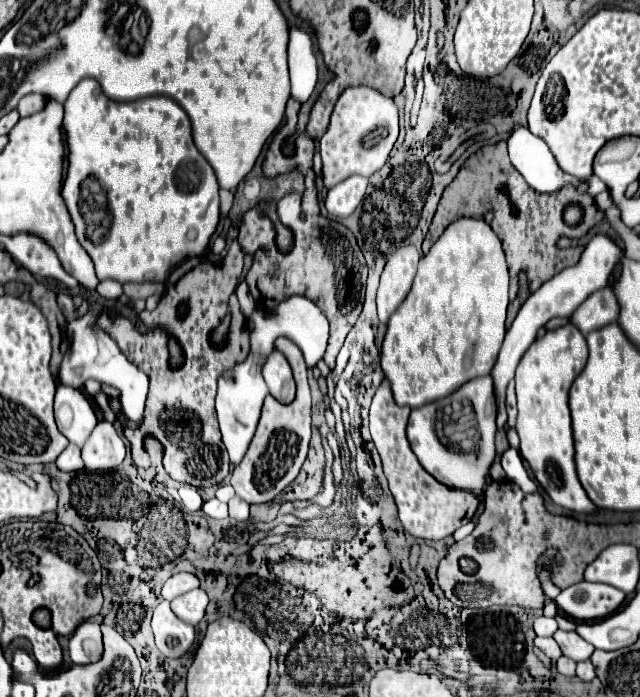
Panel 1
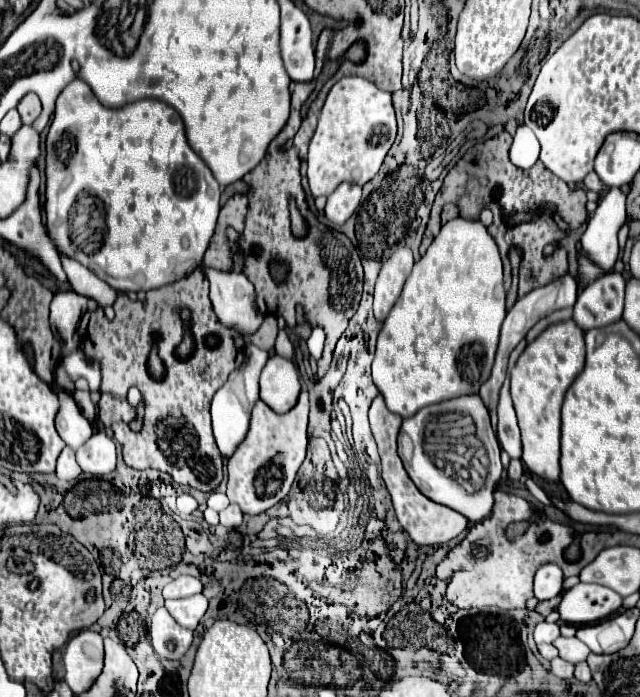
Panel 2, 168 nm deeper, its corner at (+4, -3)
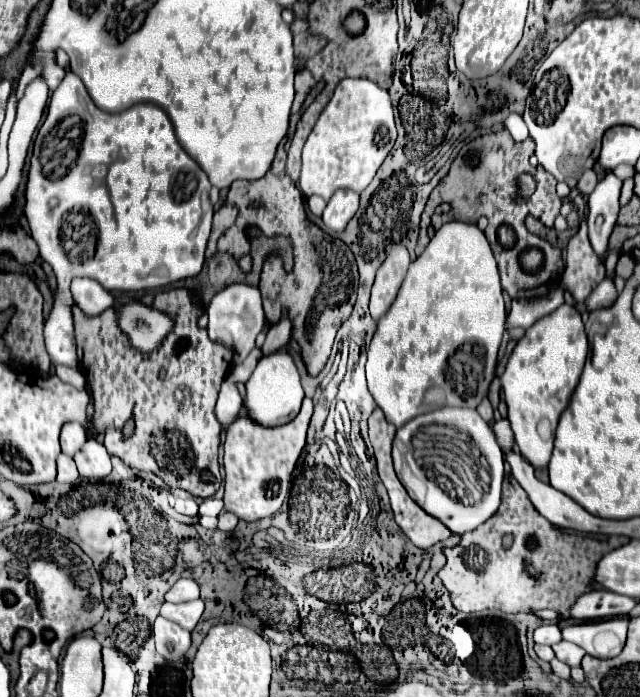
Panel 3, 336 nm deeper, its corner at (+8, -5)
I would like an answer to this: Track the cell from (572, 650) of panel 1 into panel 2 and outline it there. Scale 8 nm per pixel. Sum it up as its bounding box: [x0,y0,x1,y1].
[554,637,590,663]

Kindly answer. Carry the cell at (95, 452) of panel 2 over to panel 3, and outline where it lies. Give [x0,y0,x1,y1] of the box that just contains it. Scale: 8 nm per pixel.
[74,439,112,479]

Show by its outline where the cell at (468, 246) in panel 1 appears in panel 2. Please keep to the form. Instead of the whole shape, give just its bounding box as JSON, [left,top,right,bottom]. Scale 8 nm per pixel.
[372,217,506,419]

